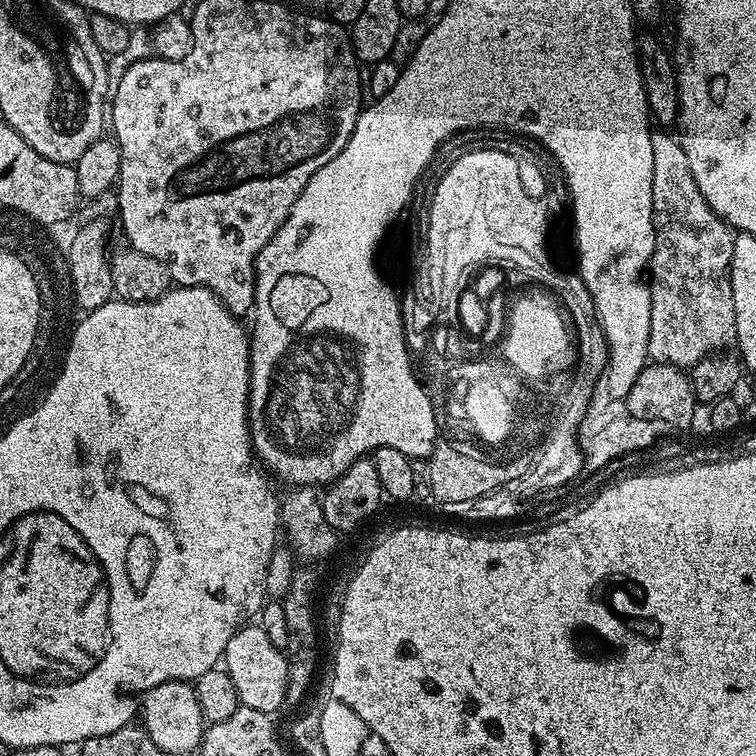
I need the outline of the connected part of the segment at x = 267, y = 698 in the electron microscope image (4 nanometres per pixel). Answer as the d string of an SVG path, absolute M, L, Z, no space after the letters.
M246 624L236 630L227 643L222 664L225 671L230 674L235 689L238 690L243 707L271 715L285 705L285 692L288 685L287 655L274 646L258 624L252 626Z

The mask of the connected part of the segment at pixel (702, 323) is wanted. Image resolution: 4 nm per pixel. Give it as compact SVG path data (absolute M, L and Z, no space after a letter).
M668 130L652 133L652 217L656 249L650 265L649 357L657 364L691 369L702 358L727 349L736 338L730 269L734 232L702 198L679 139Z

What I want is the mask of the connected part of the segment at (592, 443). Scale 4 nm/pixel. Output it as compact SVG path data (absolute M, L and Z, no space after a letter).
M596 391L579 424L578 442L584 454L584 468L594 472L608 463L611 465L625 454L647 451L662 434L668 434L670 431L668 423L660 419L644 419L631 415L625 401L606 401Z

